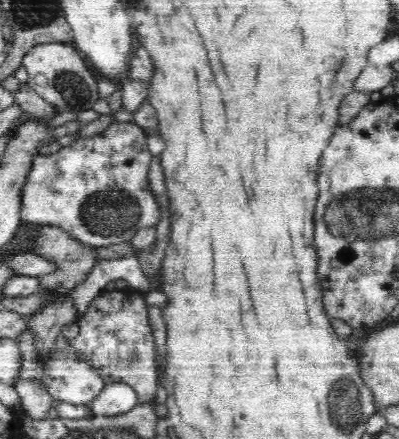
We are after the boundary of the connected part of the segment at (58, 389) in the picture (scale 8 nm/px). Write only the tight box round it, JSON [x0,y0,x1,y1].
[17,330,106,406]

